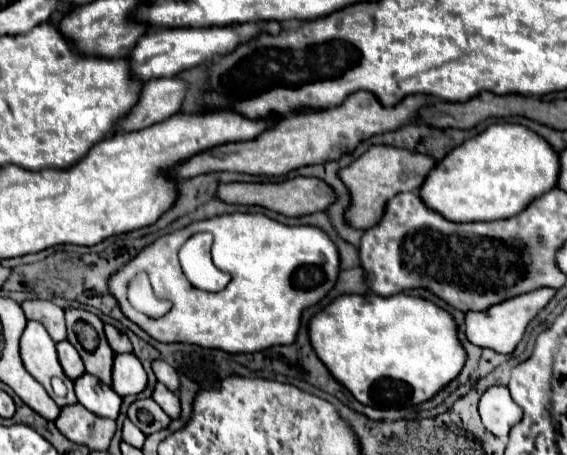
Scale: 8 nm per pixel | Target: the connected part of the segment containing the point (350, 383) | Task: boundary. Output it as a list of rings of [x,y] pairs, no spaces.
[[[375,294],[337,296],[309,320],[307,330],[315,356],[325,364],[329,374],[365,406],[373,406],[373,402],[375,408],[421,404],[449,384],[465,364],[465,350],[457,338],[457,324],[453,318],[437,304],[407,294],[389,298]]]

